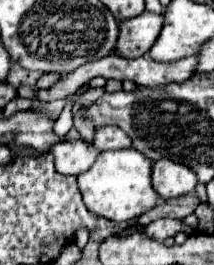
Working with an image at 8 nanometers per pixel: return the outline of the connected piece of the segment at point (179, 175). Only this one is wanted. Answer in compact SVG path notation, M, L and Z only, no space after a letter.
M162 158L162 160L154 162L152 182L154 182L154 190L160 194L160 198L168 200L168 198L178 198L182 194L194 192L198 178L188 166Z

